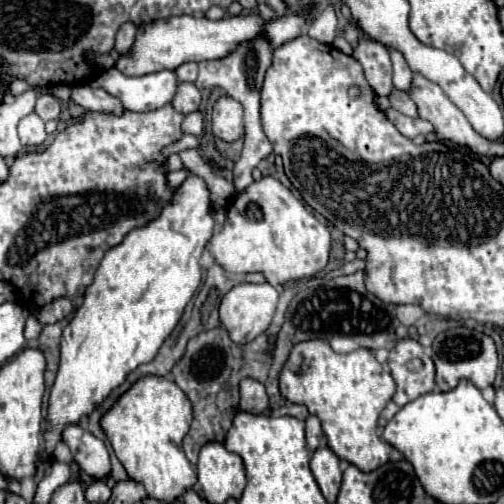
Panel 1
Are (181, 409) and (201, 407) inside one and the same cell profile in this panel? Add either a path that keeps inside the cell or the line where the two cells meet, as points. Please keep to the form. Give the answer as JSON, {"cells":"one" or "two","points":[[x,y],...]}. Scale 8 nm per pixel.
{"cells":"two","points":[[170,375],[174,383],[184,391],[192,404],[192,422],[190,423],[188,433],[186,433],[182,441],[182,449],[188,461],[195,466]]}

